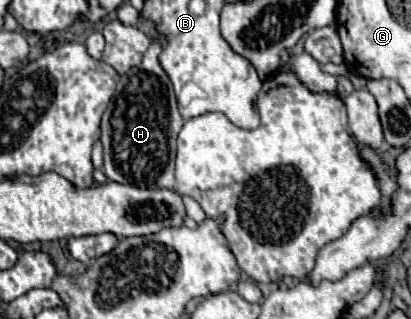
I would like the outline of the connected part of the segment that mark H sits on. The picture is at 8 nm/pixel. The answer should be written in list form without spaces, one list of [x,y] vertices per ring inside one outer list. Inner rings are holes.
[[[155,38],[149,50],[143,56],[141,68],[131,68],[127,76],[121,76],[117,82],[115,96],[111,98],[103,120],[101,120],[101,142],[105,148],[103,172],[109,180],[119,184],[131,184],[139,188],[175,188],[175,138],[183,126],[183,118],[177,110],[175,92],[171,88],[171,80],[159,64],[159,52],[163,50],[163,42]]]

